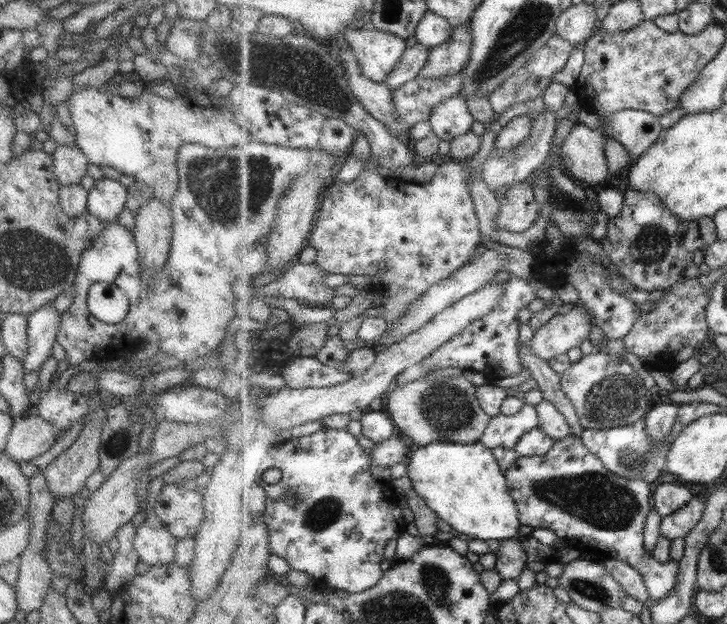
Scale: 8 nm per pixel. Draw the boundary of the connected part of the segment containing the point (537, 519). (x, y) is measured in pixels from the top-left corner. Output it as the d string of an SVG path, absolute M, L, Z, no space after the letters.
M577 435L557 441L547 455L517 458L505 474L523 525L550 529L559 539L579 540L581 552L607 554L633 565L643 575L650 603L667 599L674 592L680 561L659 562L647 552L644 542L650 482L616 476Z

